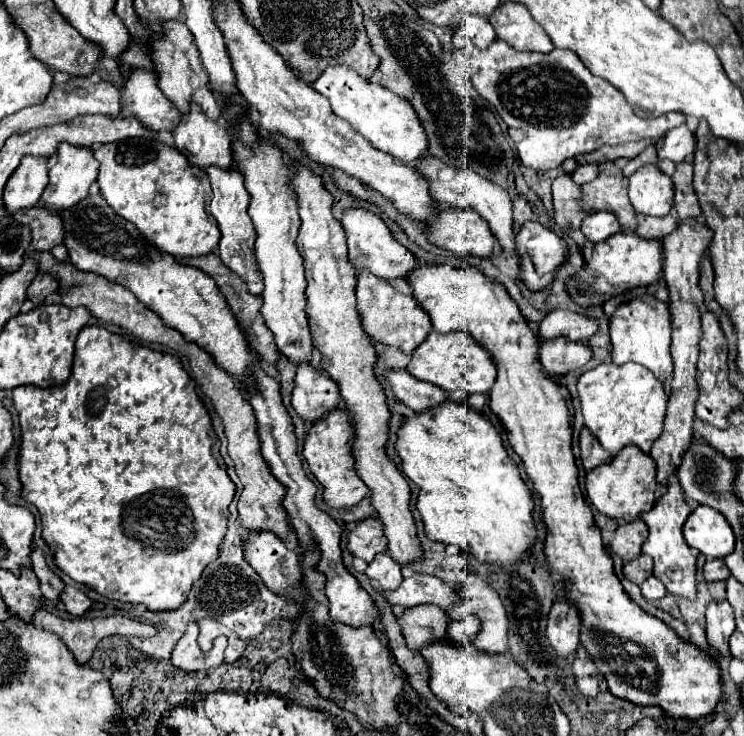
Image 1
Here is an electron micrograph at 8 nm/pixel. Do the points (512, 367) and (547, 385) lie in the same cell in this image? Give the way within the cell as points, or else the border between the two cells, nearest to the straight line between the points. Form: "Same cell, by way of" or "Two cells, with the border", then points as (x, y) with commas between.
Same cell, by way of (530, 378)

